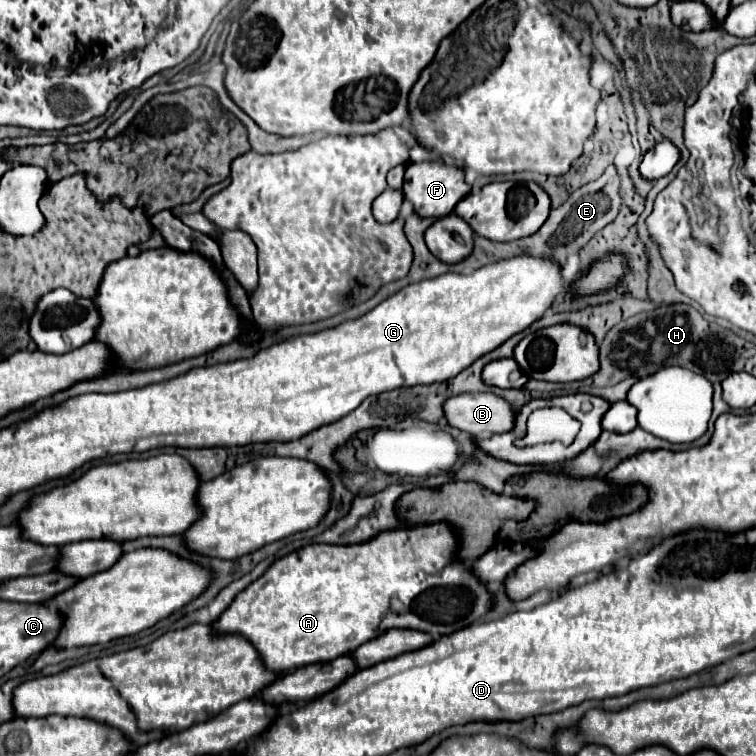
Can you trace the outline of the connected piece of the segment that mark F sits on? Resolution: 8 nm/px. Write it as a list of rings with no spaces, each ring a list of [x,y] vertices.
[[[443,161],[441,163],[409,163],[405,171],[405,199],[413,205],[413,211],[419,217],[433,217],[441,219],[447,213],[453,211],[455,203],[463,199],[471,187],[463,181],[463,169],[457,167],[447,167]]]

